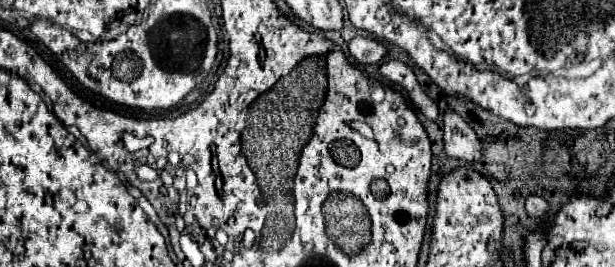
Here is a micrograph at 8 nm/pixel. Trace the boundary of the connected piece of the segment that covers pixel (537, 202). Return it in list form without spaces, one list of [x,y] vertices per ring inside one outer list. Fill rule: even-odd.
[[[530,195],[530,197],[526,199],[526,211],[528,211],[528,215],[542,219],[542,217],[546,217],[548,203],[546,203],[542,197],[538,197],[538,195]]]

